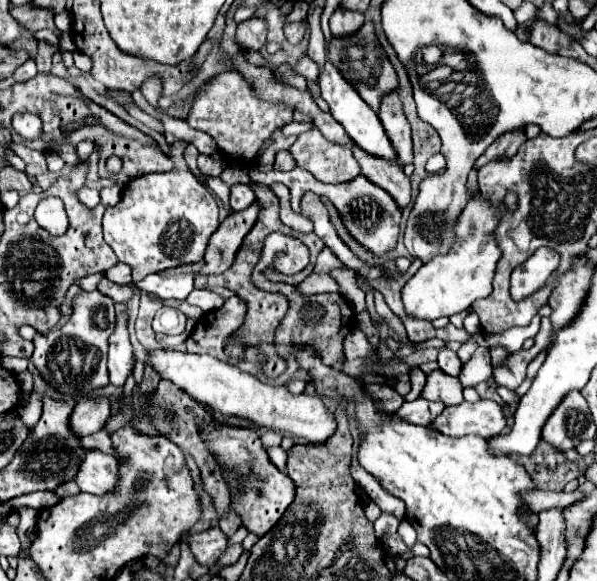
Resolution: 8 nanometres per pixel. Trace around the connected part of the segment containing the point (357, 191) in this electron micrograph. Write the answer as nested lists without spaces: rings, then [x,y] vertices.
[[[295,167],[293,171],[287,171],[287,173],[275,171],[275,169],[269,171],[269,173],[261,173],[259,169],[251,169],[249,175],[251,175],[253,181],[263,181],[267,185],[283,183],[291,191],[291,209],[295,213],[301,211],[301,199],[307,191],[311,191],[319,197],[327,197],[335,205],[345,229],[349,231],[349,235],[355,237],[365,249],[369,249],[377,257],[395,249],[395,245],[397,245],[401,209],[395,205],[395,201],[391,201],[391,195],[387,195],[383,189],[379,189],[375,183],[371,183],[363,175],[355,177],[353,181],[339,183],[339,185],[323,185],[323,183],[315,181],[315,177],[311,177],[311,173],[307,173],[305,169],[299,169],[299,167]]]

